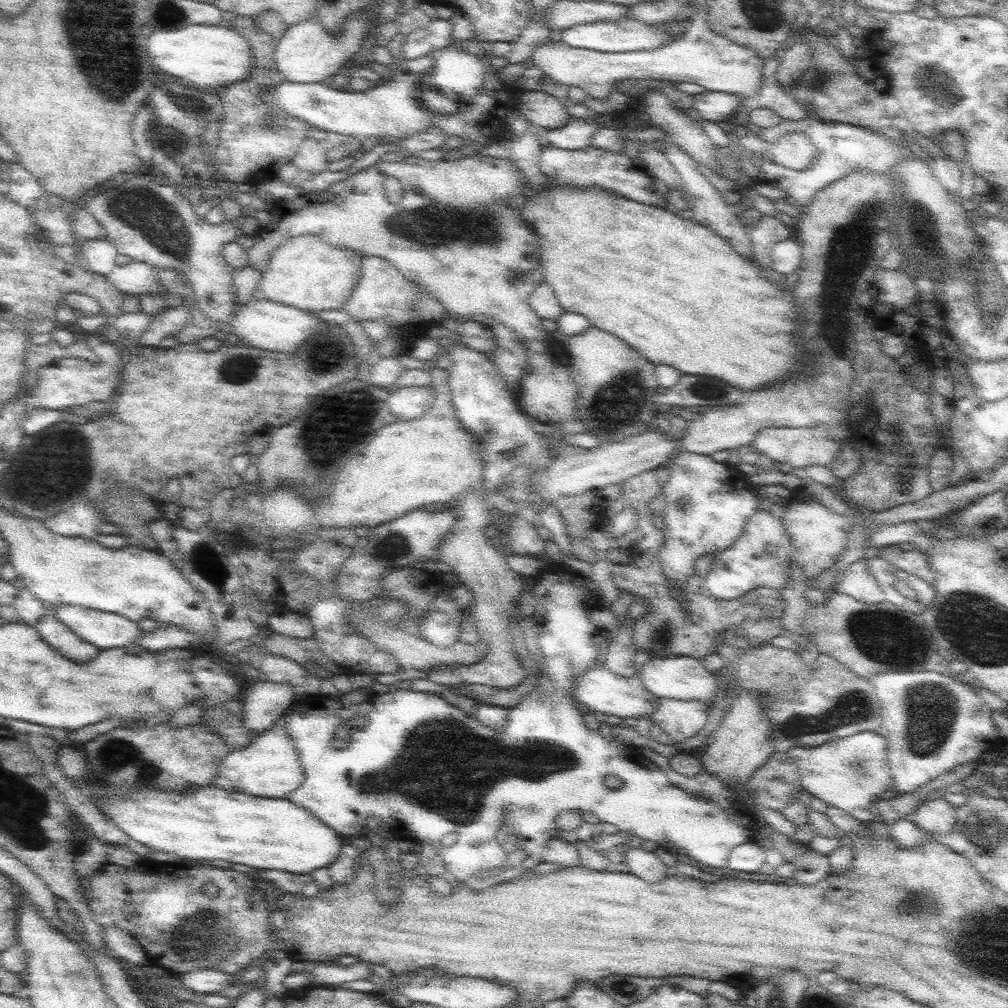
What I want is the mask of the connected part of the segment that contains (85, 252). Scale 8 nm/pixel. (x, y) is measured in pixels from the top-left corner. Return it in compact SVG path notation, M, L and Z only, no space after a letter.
M92 239L80 244L80 258L84 258L87 263L88 270L107 275L116 268L117 260L116 245L106 239Z

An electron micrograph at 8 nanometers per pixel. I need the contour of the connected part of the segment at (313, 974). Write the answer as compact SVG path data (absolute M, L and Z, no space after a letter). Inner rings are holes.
M359 961L353 965L337 965L334 963L317 963L313 965L307 964L308 974L310 974L311 982L308 986L335 987L344 982L352 982L352 980L373 979L373 972L370 963Z

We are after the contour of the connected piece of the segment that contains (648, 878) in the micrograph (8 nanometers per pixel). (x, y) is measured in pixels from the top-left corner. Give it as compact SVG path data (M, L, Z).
M626 847L622 854L622 862L630 868L630 873L635 874L646 882L662 882L667 877L669 868L654 852L637 848Z

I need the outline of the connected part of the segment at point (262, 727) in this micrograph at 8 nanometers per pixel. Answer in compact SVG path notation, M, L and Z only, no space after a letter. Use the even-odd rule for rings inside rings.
M255 681L248 690L243 703L242 719L246 728L253 734L261 734L270 730L278 719L282 719L289 706L295 702L295 697L300 694L289 682L277 683L274 681Z

